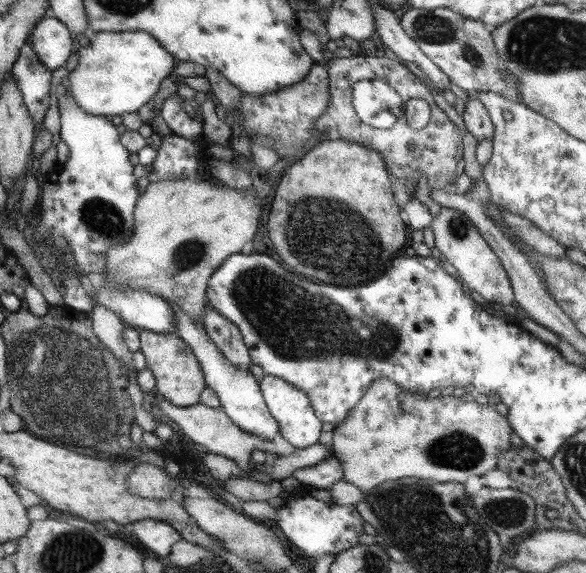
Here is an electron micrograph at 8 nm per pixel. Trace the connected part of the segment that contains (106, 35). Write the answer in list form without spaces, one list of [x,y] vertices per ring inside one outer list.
[[[142,31],[94,32],[90,34],[87,47],[79,47],[78,57],[69,68],[67,91],[74,97],[76,104],[86,112],[97,116],[118,118],[137,111],[145,105],[153,93],[159,89],[161,79],[165,79],[173,69],[173,56],[150,33]]]

